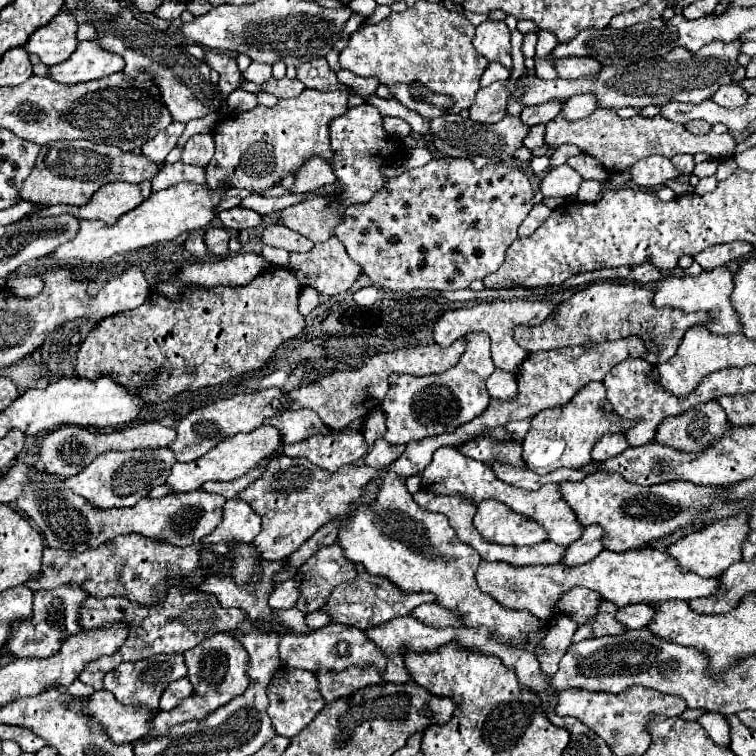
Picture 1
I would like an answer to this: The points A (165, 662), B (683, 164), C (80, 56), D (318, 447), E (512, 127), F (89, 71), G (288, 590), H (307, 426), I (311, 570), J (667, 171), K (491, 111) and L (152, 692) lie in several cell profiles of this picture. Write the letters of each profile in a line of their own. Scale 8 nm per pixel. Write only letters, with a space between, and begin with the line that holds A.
A L
B
C F
D
E
G
H
I
J
K

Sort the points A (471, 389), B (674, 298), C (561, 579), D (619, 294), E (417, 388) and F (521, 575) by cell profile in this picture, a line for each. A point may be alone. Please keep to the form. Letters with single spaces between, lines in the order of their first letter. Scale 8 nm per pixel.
A E
B
C F
D

